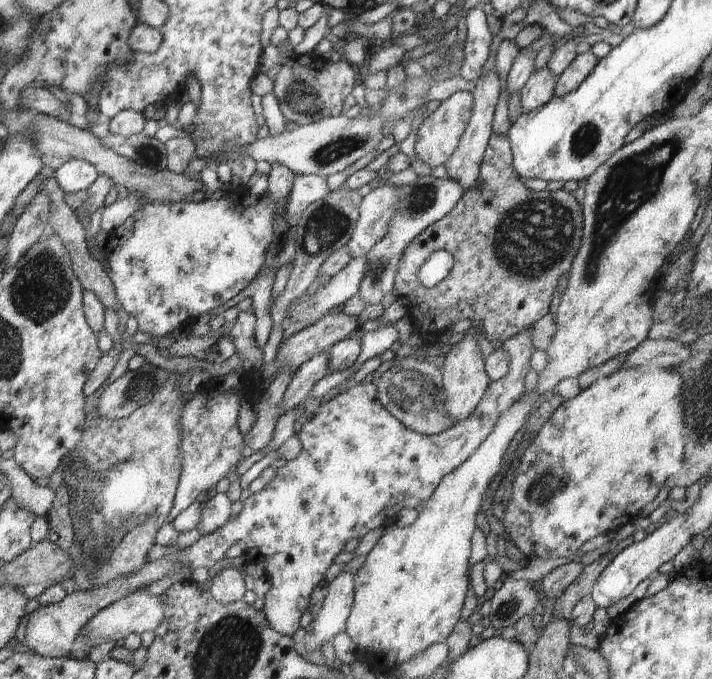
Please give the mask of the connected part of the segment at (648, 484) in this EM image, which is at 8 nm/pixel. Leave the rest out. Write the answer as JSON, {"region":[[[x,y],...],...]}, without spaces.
{"region":[[[632,366],[621,368],[616,372],[594,381],[586,390],[582,390],[576,397],[564,401],[548,418],[548,422],[538,430],[536,438],[532,440],[522,456],[520,465],[516,468],[512,484],[512,497],[506,504],[503,526],[506,537],[524,554],[527,562],[542,561],[547,558],[575,555],[584,542],[590,538],[607,532],[617,531],[625,524],[630,524],[642,514],[642,508],[658,496],[664,482],[673,474],[681,470],[684,464],[684,447],[686,446],[688,430],[684,424],[684,398],[682,398],[682,376],[675,367],[658,368],[658,366]]]}

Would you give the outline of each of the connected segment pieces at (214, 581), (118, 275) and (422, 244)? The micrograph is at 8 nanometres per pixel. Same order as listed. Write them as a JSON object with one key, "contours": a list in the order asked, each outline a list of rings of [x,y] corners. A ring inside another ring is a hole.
{"contours":[[[[242,566],[228,567],[212,575],[208,589],[216,602],[228,604],[242,601],[247,591]]],[[[318,174],[295,176],[292,190],[288,196],[286,212],[278,212],[278,206],[268,198],[264,192],[258,197],[260,208],[242,206],[240,216],[236,202],[228,197],[210,198],[200,197],[180,202],[150,202],[136,209],[136,212],[122,224],[107,234],[107,241],[103,247],[103,256],[110,264],[109,277],[113,282],[118,302],[129,316],[138,321],[140,332],[151,336],[170,335],[176,328],[184,327],[193,318],[206,315],[208,310],[218,308],[244,292],[252,280],[258,276],[270,246],[275,241],[276,216],[280,214],[286,226],[292,227],[310,203],[322,200],[330,194],[327,177]]],[[[494,134],[490,137],[490,142],[486,147],[482,162],[480,164],[480,170],[474,186],[470,190],[464,191],[462,198],[458,200],[456,206],[448,213],[444,218],[432,223],[424,232],[420,232],[404,250],[402,258],[400,258],[400,266],[396,270],[396,276],[394,276],[394,288],[391,292],[396,298],[403,298],[407,301],[408,313],[412,314],[414,322],[420,326],[422,330],[428,330],[428,332],[445,332],[452,324],[456,324],[459,320],[469,318],[470,320],[479,320],[485,330],[486,338],[489,342],[501,340],[502,342],[516,336],[520,330],[524,328],[530,328],[534,322],[544,318],[548,312],[550,313],[550,301],[554,289],[557,287],[558,278],[562,274],[568,274],[578,250],[580,250],[580,240],[582,239],[583,230],[583,214],[581,204],[576,201],[573,193],[565,192],[564,189],[557,191],[532,191],[524,185],[522,179],[518,178],[516,174],[511,174],[514,170],[512,168],[512,152],[510,148],[510,142],[507,135]],[[441,249],[446,250],[453,256],[453,267],[448,273],[445,279],[439,279],[438,283],[433,287],[425,285],[424,280],[419,276],[420,266],[424,264],[424,261],[435,252]]]]}

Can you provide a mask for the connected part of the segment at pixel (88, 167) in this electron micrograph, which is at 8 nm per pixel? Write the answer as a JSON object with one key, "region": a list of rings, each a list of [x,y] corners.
{"region":[[[72,159],[64,162],[56,169],[54,176],[65,193],[77,193],[87,188],[97,179],[98,170],[90,162],[80,159]]]}

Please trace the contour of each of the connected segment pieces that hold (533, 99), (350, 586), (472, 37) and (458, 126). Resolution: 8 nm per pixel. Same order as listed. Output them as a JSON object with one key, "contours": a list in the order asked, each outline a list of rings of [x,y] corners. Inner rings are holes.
{"contours":[[[[548,66],[533,71],[525,86],[520,89],[522,112],[532,112],[550,102],[554,97],[557,80],[558,76],[554,76],[554,72],[548,70]]],[[[342,571],[332,582],[328,583],[328,594],[324,598],[324,603],[318,615],[314,618],[310,635],[306,636],[305,648],[309,652],[320,651],[324,642],[328,642],[328,640],[346,630],[347,620],[354,600],[354,577],[354,572]]],[[[474,7],[462,16],[466,22],[466,44],[464,44],[466,58],[459,76],[467,81],[474,81],[481,75],[482,66],[488,60],[489,52],[497,41],[490,34],[483,10]]],[[[466,90],[458,91],[442,101],[438,109],[423,120],[415,141],[415,153],[426,166],[434,168],[448,162],[456,152],[460,136],[464,134],[468,119],[472,116],[472,94]]]]}

